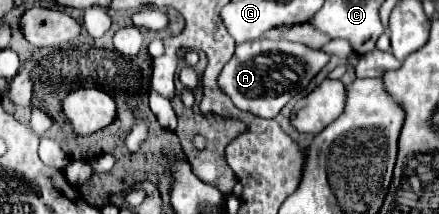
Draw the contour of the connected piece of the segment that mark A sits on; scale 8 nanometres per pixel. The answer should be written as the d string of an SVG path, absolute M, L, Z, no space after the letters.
M289 40L245 42L235 48L233 58L225 64L217 82L219 88L223 88L223 94L227 94L239 110L259 118L275 118L279 110L329 62L329 58L331 56L321 50L313 50Z

